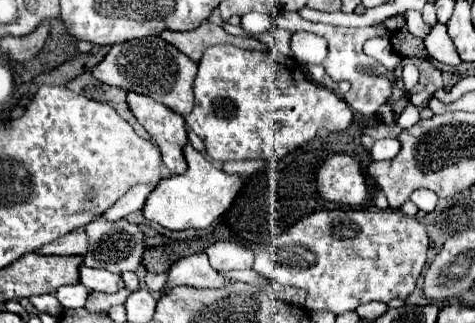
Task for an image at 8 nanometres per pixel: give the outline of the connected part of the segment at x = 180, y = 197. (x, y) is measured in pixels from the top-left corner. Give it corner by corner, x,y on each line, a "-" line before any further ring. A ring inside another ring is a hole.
190,143
184,147
184,157
188,161
188,171
184,175
172,175
162,179
156,189
148,195
142,215
150,223
158,223
164,229
182,231
182,229
206,229
216,217
220,217
234,201
236,193
242,187
240,175
228,175
222,169
216,169
200,151

